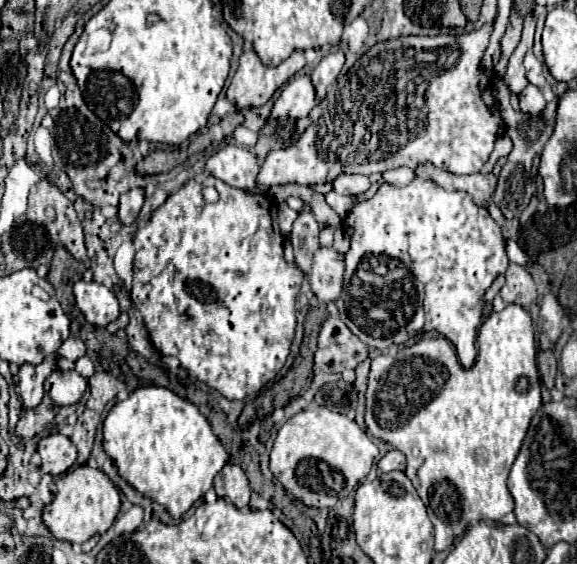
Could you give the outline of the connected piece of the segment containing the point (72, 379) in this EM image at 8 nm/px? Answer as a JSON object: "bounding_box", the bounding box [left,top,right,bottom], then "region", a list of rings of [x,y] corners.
{"bounding_box":[45,370,87,406],"region":[[[55,370],[45,380],[45,394],[57,404],[57,406],[69,406],[77,404],[87,388],[87,380],[79,376],[75,370]]]}

